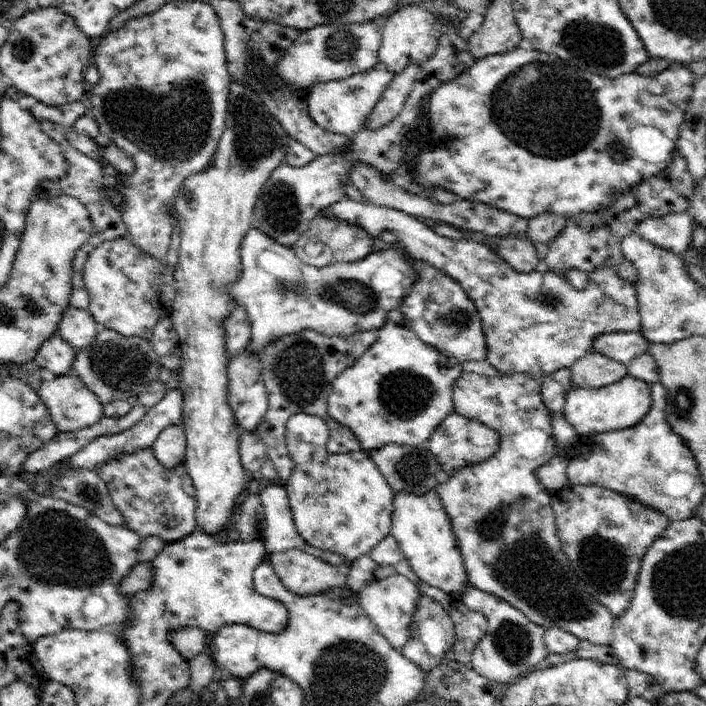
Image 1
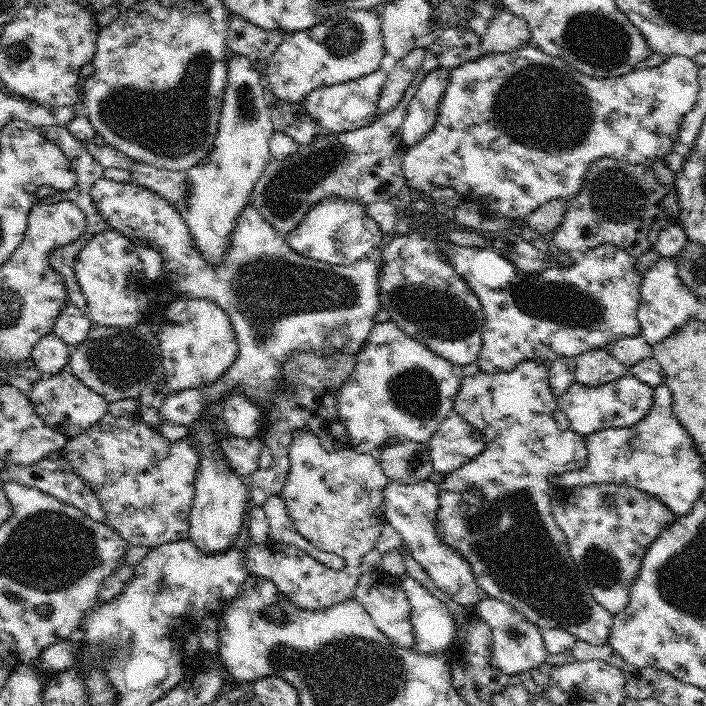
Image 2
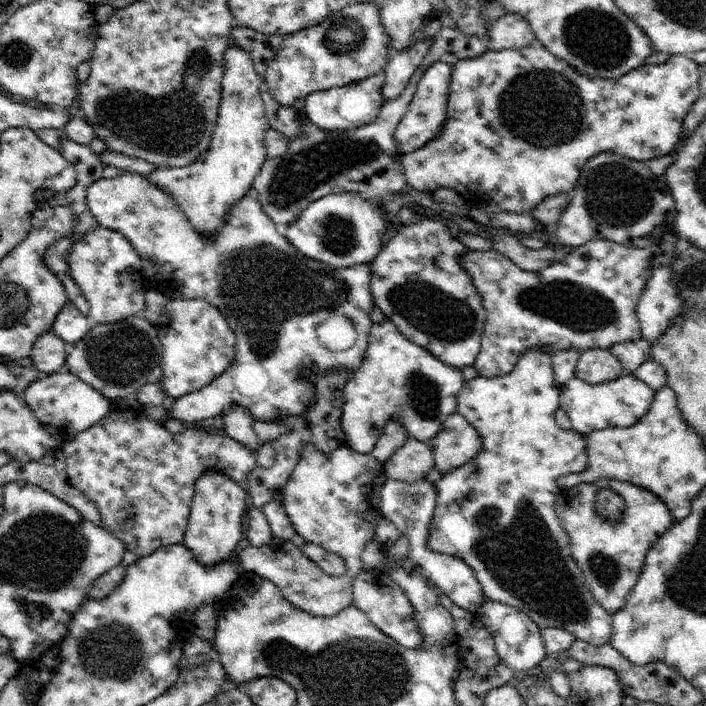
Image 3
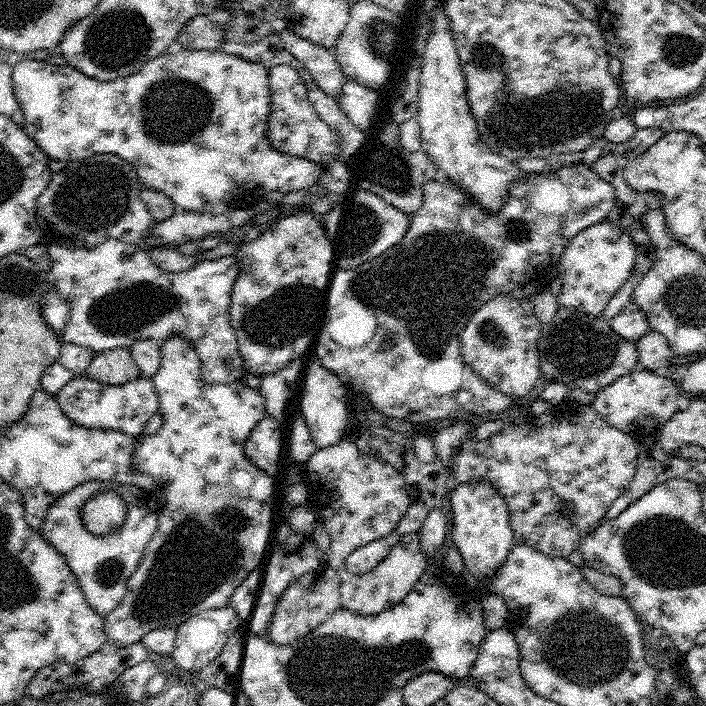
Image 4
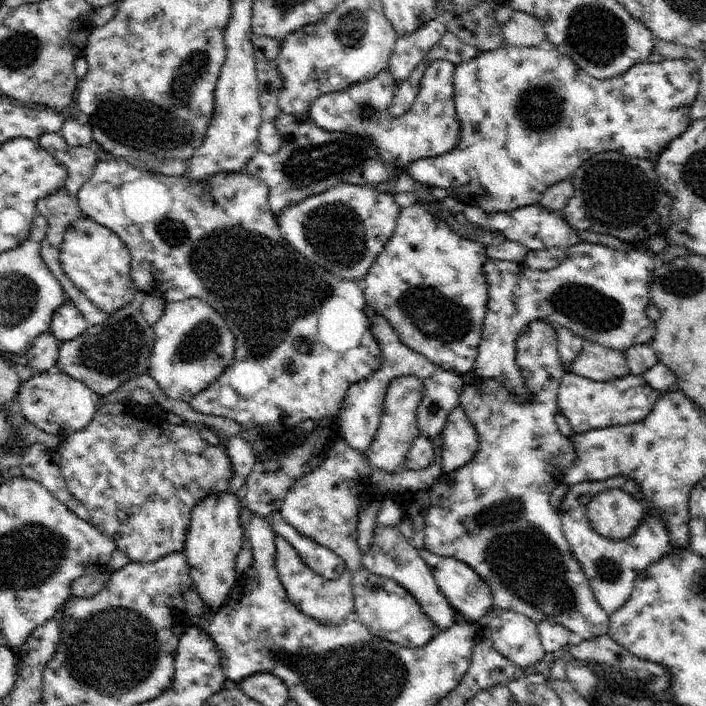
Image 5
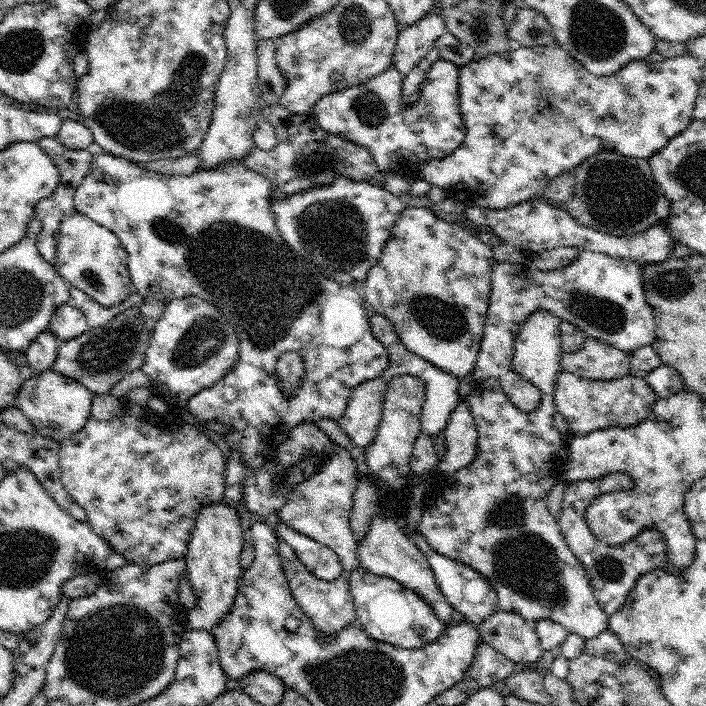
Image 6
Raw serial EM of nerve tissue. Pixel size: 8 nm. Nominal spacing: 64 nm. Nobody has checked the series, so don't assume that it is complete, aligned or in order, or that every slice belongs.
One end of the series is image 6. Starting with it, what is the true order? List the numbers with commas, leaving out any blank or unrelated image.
6, 5, 4, 3, 2, 1

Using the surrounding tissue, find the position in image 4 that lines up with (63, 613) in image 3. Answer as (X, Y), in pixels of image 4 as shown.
(637, 612)

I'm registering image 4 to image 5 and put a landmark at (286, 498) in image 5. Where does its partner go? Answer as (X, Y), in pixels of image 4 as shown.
(405, 494)

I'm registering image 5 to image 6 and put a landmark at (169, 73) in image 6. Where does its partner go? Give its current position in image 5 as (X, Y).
(169, 73)

